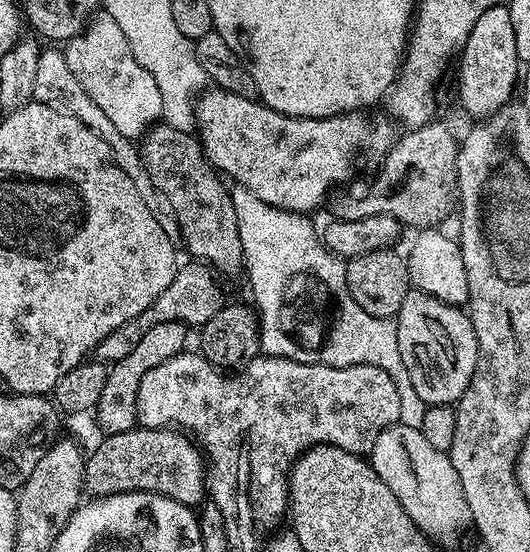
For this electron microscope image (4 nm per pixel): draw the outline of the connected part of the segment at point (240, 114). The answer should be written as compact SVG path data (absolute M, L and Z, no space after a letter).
M216 87L206 88L204 92L198 96L195 102L195 112L197 115L197 128L195 133L200 140L202 149L205 151L205 158L213 164L214 169L226 178L234 177L234 179L237 180L236 184L238 186L246 188L251 195L257 195L263 203L271 204L274 205L275 208L285 209L293 213L312 214L312 209L317 209L320 205L322 208L323 202L330 196L331 191L344 186L341 185L344 181L351 180L356 173L361 173L364 169L370 169L370 171L376 170L381 162L388 157L389 148L393 146L395 140L395 133L393 134L393 128L395 128L394 124L390 121L390 118L385 115L375 118L374 121L369 117L365 117L369 115L361 111L355 113L341 113L338 117L288 117L279 111L269 109L267 106L262 105L260 100L252 97L244 97L243 95L235 95L231 91Z

